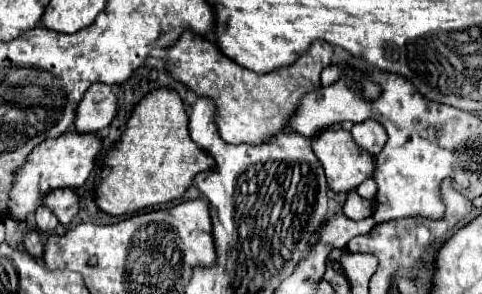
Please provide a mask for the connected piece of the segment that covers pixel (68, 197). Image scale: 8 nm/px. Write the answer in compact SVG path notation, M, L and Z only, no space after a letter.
M73 188L67 190L51 190L43 196L41 206L47 206L61 224L69 224L79 214L79 194Z

